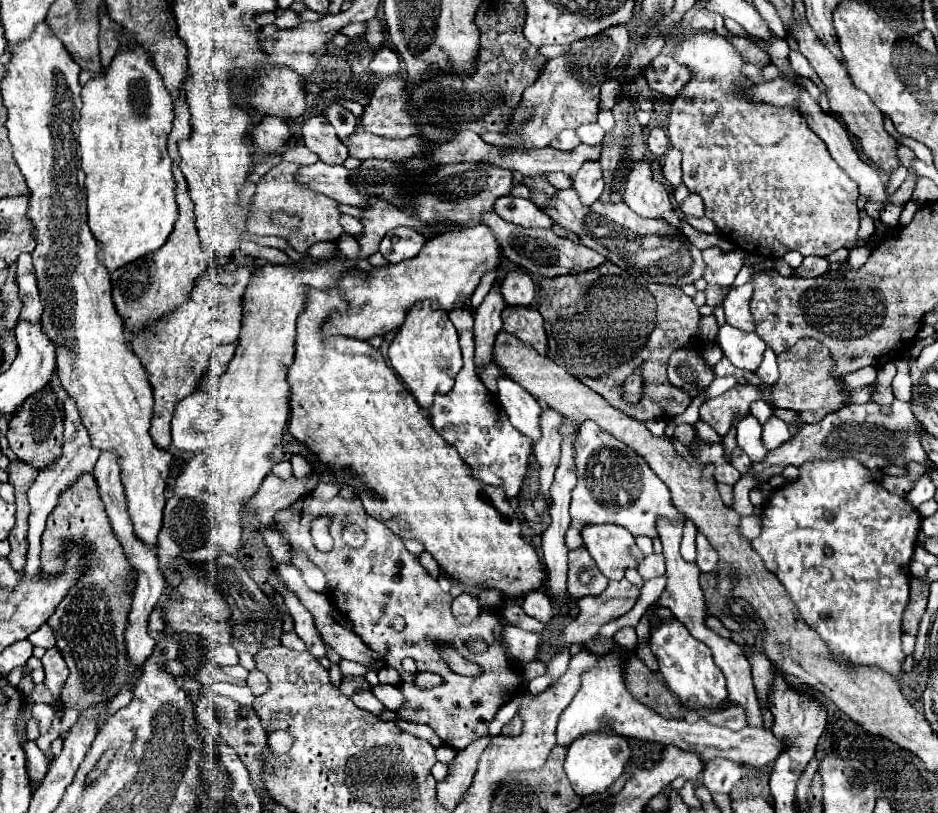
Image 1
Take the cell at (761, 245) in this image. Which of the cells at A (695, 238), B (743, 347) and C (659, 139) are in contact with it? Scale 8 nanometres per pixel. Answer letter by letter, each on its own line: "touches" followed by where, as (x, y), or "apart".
A: touches (729, 238)
B: apart
C: touches (667, 137)

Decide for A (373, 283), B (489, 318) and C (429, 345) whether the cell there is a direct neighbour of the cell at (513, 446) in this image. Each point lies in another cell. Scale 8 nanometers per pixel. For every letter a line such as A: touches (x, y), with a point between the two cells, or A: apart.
A: touches (458, 307)
B: touches (474, 345)
C: touches (461, 357)

